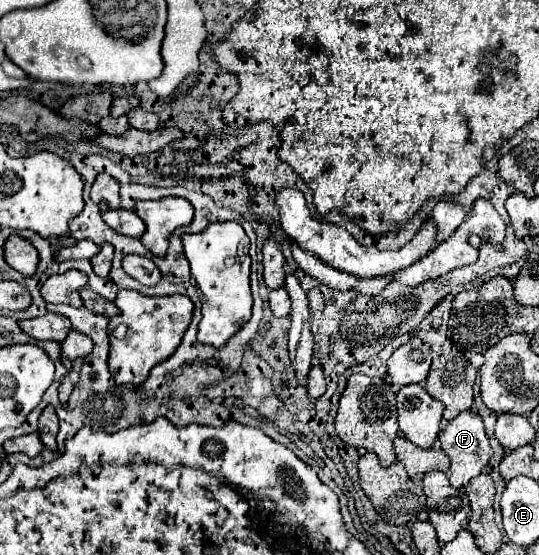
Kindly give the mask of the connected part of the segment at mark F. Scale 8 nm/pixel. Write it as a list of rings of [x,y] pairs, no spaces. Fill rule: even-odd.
[[[471,408],[471,410],[463,410],[457,418],[449,420],[443,424],[441,432],[439,432],[439,442],[441,442],[441,448],[443,452],[451,458],[451,468],[449,468],[449,480],[451,480],[451,486],[455,488],[465,488],[467,482],[481,474],[481,470],[485,468],[485,464],[491,460],[493,456],[493,450],[491,450],[491,444],[489,444],[489,438],[485,434],[485,424],[483,424],[483,418]]]

